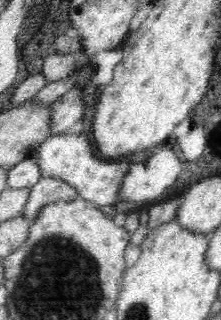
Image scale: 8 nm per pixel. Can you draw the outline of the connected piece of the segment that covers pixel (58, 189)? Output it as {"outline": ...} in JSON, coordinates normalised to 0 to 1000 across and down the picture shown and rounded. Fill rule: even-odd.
{"outline":[[[186,553],[163,572],[140,584],[140,606],[131,606],[95,669],[140,697],[158,691],[204,641],[339,625],[362,613],[362,603],[321,575],[258,556]]]}

